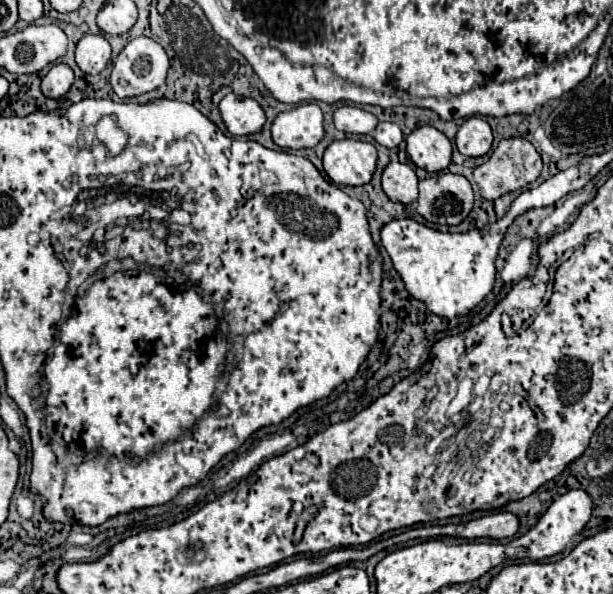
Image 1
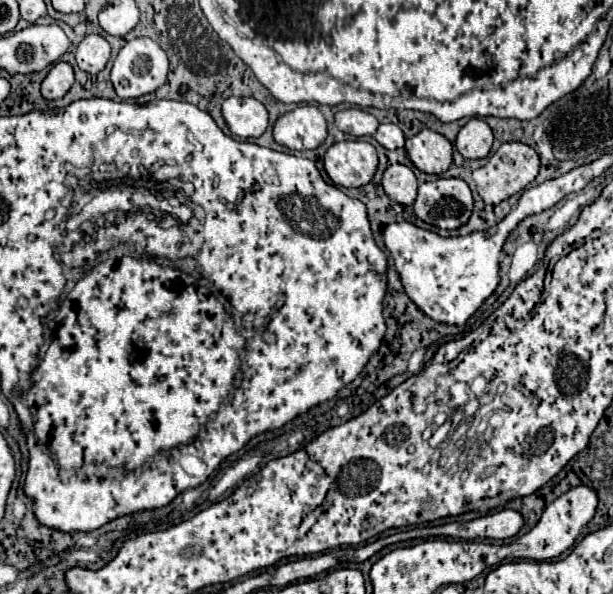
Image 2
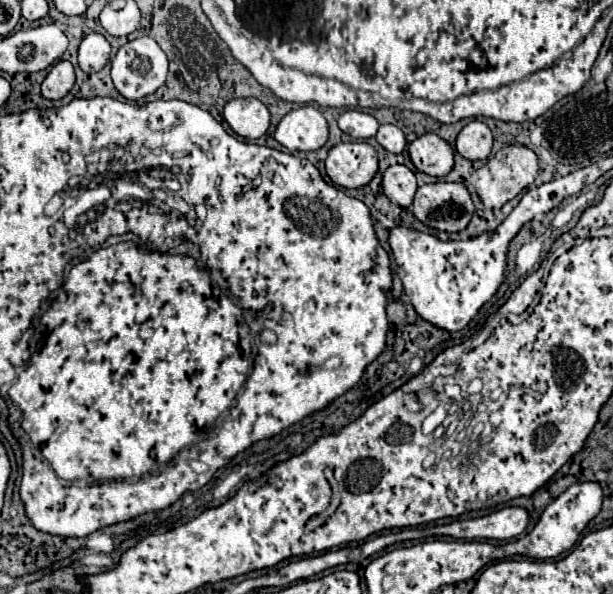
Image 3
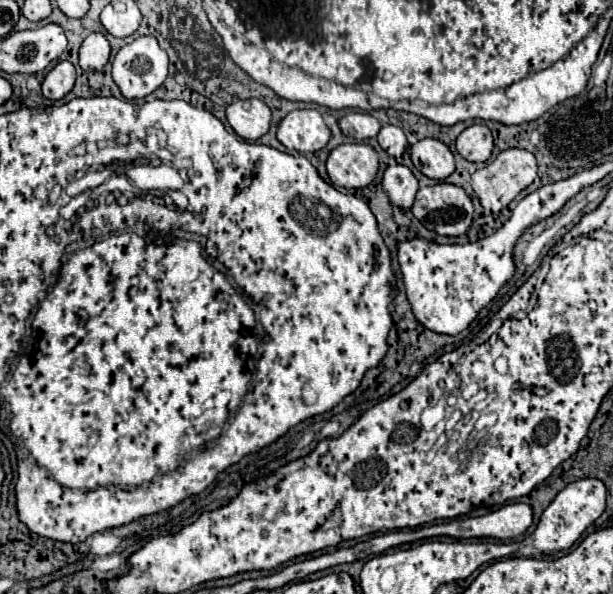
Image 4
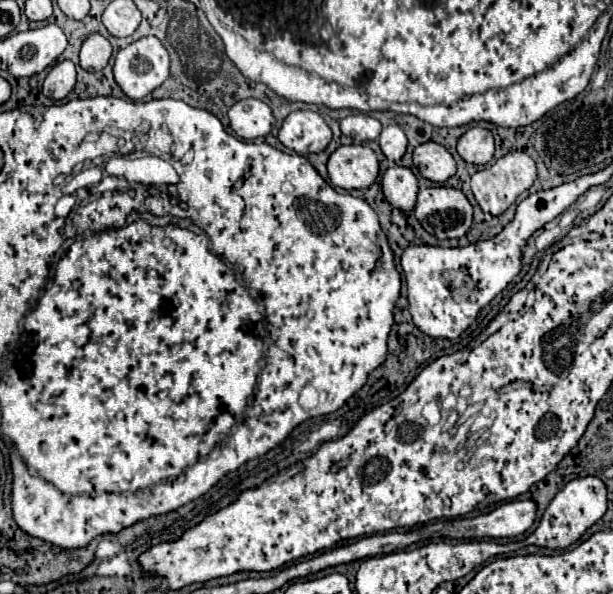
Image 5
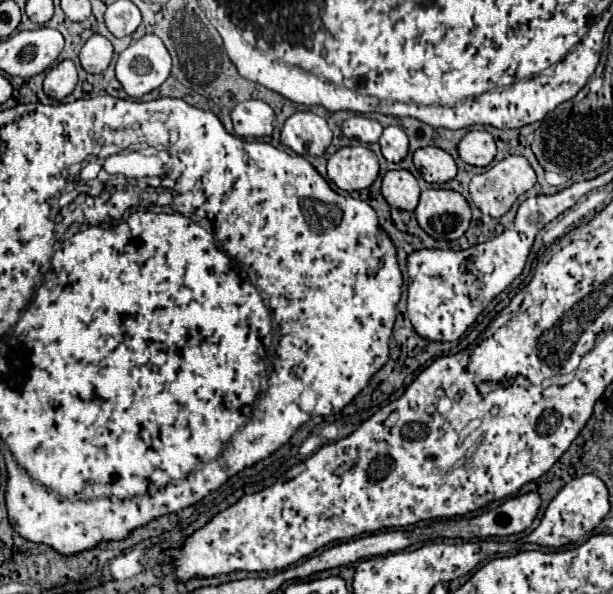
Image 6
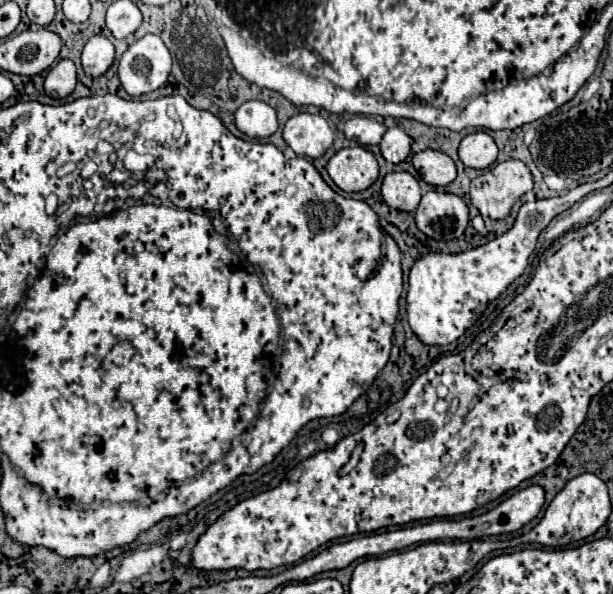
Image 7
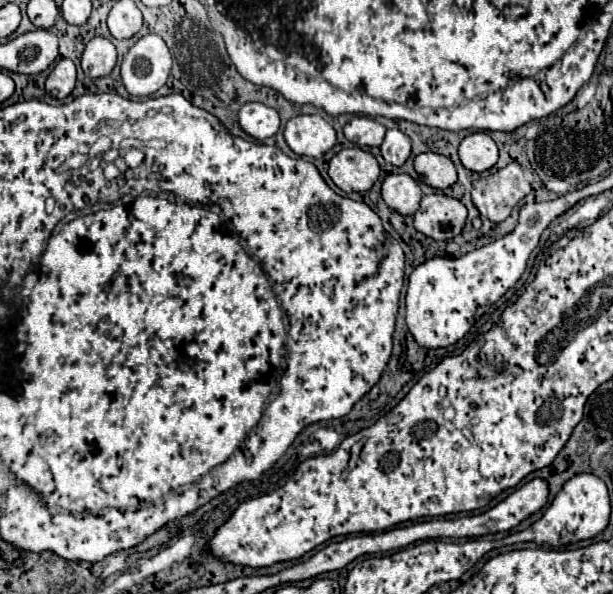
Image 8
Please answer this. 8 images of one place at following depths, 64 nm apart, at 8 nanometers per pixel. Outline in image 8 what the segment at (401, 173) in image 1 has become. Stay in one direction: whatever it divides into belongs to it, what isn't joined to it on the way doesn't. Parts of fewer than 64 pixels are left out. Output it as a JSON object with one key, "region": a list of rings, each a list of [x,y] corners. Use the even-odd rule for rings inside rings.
{"region":[[[390,174],[382,184],[382,198],[388,208],[402,216],[412,216],[420,206],[422,190],[408,174]]]}

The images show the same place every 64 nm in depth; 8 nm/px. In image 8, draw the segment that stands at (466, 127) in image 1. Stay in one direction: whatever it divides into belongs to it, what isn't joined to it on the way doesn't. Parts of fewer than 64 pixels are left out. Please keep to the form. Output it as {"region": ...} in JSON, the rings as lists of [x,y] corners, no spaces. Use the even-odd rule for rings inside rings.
{"region":[[[474,132],[460,144],[460,162],[472,172],[490,170],[498,162],[498,146],[486,132]]]}

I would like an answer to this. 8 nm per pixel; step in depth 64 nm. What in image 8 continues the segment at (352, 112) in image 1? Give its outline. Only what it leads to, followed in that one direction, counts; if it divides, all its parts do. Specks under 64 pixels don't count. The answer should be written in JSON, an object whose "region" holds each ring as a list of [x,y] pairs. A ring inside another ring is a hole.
{"region":[[[356,116],[344,126],[344,136],[358,146],[368,146],[368,148],[380,146],[384,140],[384,134],[386,134],[386,128],[366,116]]]}

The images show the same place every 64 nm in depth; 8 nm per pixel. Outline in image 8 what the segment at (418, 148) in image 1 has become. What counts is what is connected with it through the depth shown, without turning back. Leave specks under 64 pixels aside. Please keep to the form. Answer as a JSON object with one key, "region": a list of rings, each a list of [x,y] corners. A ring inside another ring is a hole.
{"region":[[[426,152],[414,158],[414,168],[420,180],[436,190],[446,190],[456,182],[456,168],[450,158],[434,152]]]}

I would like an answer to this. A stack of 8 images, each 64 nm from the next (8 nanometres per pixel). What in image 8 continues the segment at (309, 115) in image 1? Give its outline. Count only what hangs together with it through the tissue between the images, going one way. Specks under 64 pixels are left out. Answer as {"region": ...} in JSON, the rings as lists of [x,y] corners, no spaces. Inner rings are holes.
{"region":[[[318,114],[288,120],[284,138],[292,152],[308,158],[322,158],[336,144],[334,128]]]}

